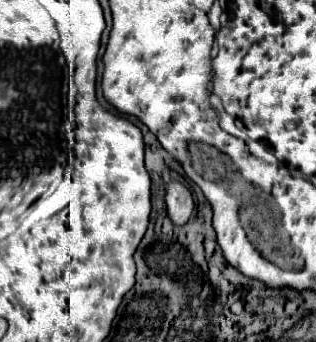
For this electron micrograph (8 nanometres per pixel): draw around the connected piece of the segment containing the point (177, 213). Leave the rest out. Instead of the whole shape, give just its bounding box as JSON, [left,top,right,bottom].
[166,182,194,226]

